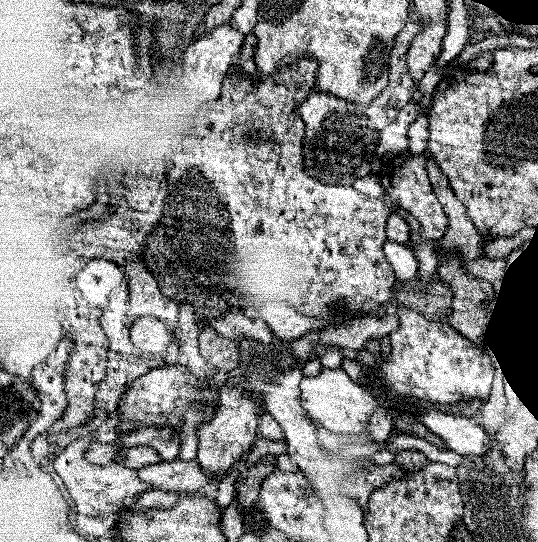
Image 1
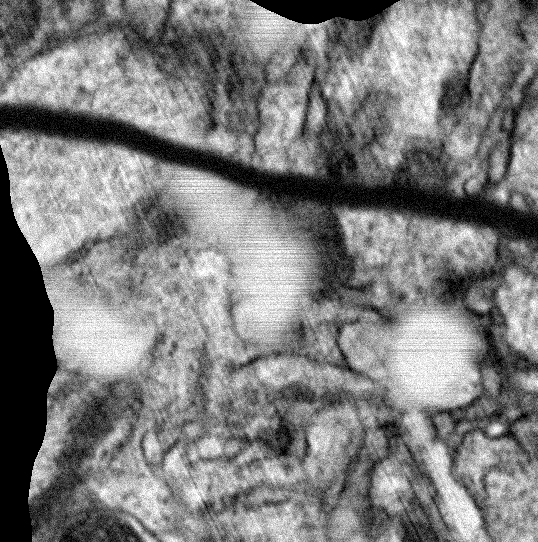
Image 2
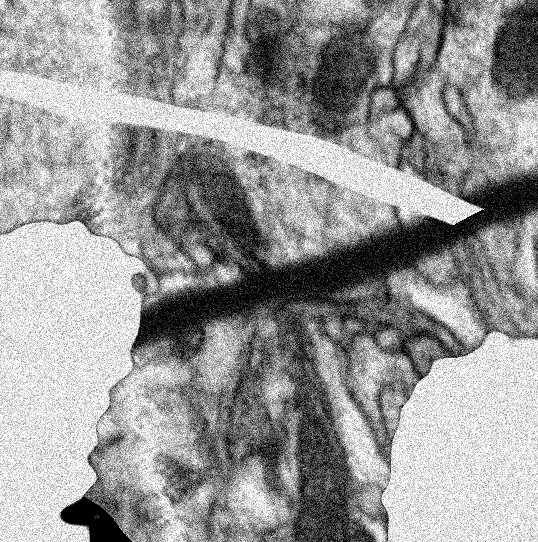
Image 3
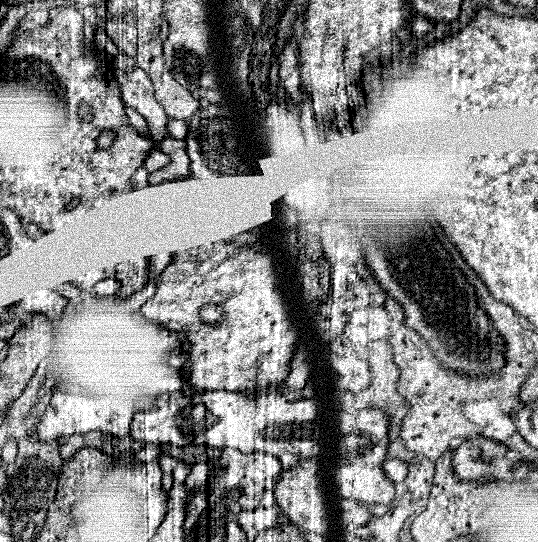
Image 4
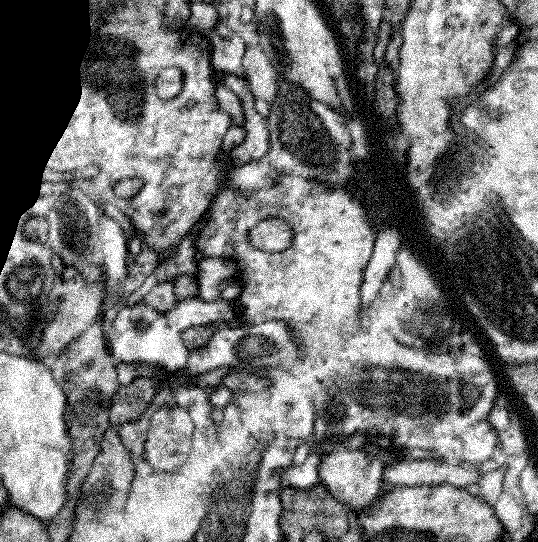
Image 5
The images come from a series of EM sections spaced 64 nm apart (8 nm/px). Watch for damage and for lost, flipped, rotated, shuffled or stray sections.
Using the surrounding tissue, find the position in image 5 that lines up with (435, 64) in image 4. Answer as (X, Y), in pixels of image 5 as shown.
(521, 55)

